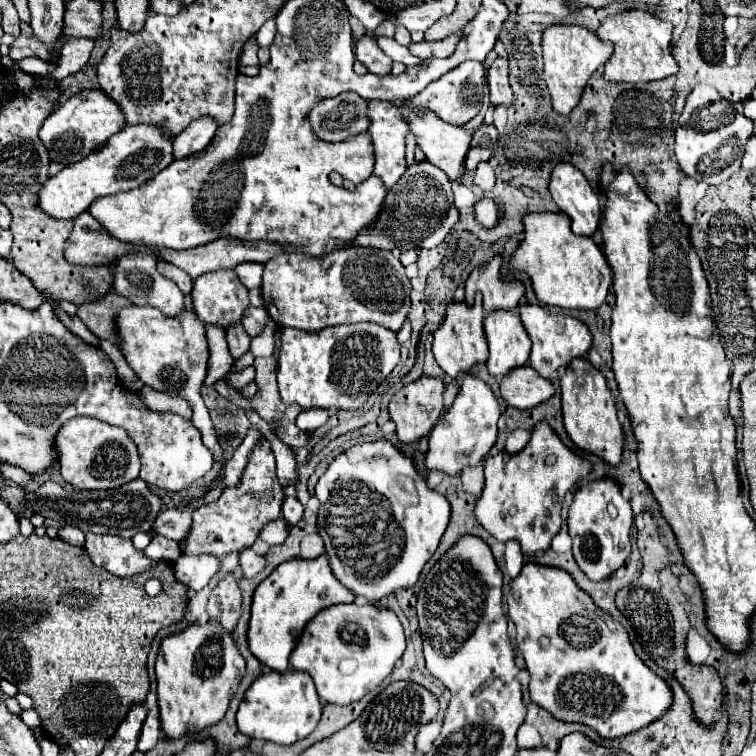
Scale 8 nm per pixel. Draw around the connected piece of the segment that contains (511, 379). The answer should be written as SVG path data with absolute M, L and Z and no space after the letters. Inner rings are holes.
M526 364L502 378L500 394L510 406L526 410L546 402L554 394L554 386L550 380L536 376L536 370Z

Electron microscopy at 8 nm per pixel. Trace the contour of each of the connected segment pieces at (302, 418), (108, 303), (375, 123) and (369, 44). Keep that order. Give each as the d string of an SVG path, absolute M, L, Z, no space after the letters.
M311 408L300 412L296 418L296 426L302 431L312 432L322 424L326 424L326 420L328 420L326 409Z
M106 294L102 300L98 302L90 302L90 304L82 304L78 306L76 316L88 326L90 332L94 332L98 338L106 338L110 342L118 342L116 330L114 330L114 316L120 308L130 306L132 302L120 294Z
M368 102L368 132L374 146L373 174L380 176L388 188L392 188L407 169L405 137L408 124L391 102Z
M364 34L356 40L356 58L372 72L372 74L388 74L392 68L392 60L380 50L376 38Z

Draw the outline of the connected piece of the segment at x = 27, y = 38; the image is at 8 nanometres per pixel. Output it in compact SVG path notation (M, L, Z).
M20 22L20 36L10 46L10 58L22 60L26 56L38 56L38 58L46 60L48 58L48 46L44 46L42 42L38 42L32 36L32 30L30 30L30 26L26 22Z

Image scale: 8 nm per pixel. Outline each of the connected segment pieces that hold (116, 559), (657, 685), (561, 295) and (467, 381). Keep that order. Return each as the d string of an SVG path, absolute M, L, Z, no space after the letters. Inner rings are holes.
M86 534L84 548L96 566L108 570L112 576L118 578L136 576L152 570L152 566L158 566L156 560L142 554L140 550L134 548L130 540L120 536Z
M536 562L524 564L522 572L510 582L508 618L516 624L516 644L524 654L526 668L530 670L530 698L546 708L554 718L566 722L582 722L592 726L602 738L620 738L636 732L656 718L664 716L674 702L670 684L652 672L634 652L628 632L612 616L604 614L584 590L576 588L574 578L560 568L540 566ZM548 636L550 646L540 648L538 638Z
M540 212L540 214L528 214L524 218L524 240L514 252L510 260L510 268L520 268L528 272L536 298L544 304L560 306L560 308L586 308L586 310L598 308L604 302L608 288L614 282L614 274L610 264L606 262L604 252L590 236L574 234L570 228L570 218L564 212Z
M464 374L460 392L458 392L452 408L440 416L434 430L430 432L426 468L442 470L442 472L454 476L454 474L460 474L462 468L466 468L466 466L480 464L482 458L488 454L488 450L496 442L498 418L500 418L500 406L498 406L498 400L496 400L492 388L484 380L480 380L472 374Z

